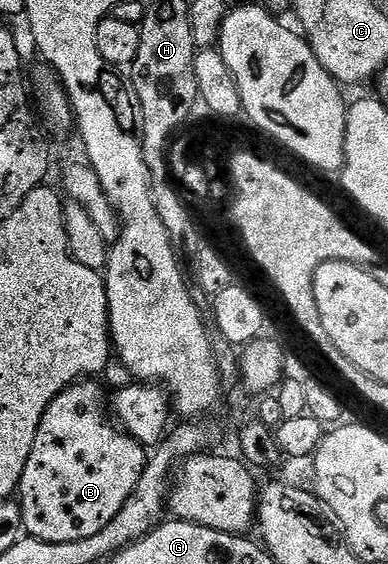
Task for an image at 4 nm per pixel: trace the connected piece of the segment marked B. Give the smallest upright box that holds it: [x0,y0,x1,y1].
[17,379,149,543]

